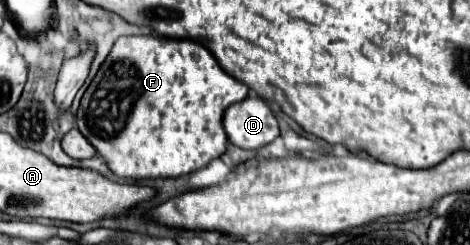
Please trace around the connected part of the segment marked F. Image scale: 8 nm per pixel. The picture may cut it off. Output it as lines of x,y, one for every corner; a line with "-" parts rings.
132,35
132,37
118,37
112,51
108,53
108,57
104,59
104,63
100,65
96,77
92,79
90,87
86,89
80,107
78,107
78,129
80,133
96,147
98,155
102,155
108,163
108,167
118,175
118,177
130,177
130,179
156,179
156,177
180,177
192,171
198,171
202,167
206,167
212,159
220,157
226,151
228,145
228,135
224,131
222,125
222,117
224,111
232,105
238,103
242,99
246,99
248,95
248,87
240,81
236,81
234,77
230,77
228,73
222,71
222,67
218,65
218,61
214,59
214,55
198,41
188,41
188,39
166,39
166,37
154,37
154,35

